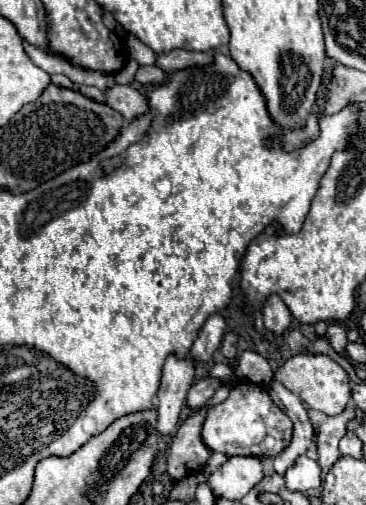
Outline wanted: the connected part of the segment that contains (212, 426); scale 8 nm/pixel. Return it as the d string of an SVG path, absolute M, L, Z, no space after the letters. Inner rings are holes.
M236 383L230 391L230 397L212 407L202 429L204 443L212 451L220 451L228 457L232 455L264 455L274 457L278 455L292 437L292 421L286 417L284 411L280 411L268 391L262 385L256 383Z

